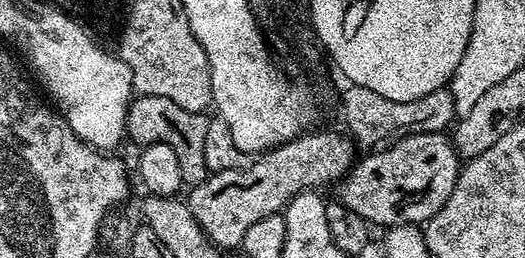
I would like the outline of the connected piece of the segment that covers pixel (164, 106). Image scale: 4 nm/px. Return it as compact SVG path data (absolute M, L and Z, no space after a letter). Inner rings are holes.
M135 95L126 112L126 136L134 139L138 146L163 144L172 146L180 162L183 185L193 186L204 182L207 170L204 166L204 137L208 134L208 119L203 113L184 110L169 98Z

